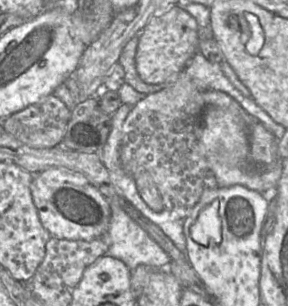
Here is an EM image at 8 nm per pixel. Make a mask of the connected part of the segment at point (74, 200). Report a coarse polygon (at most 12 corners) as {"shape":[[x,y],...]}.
{"shape":[[33,175],[32,199],[51,237],[91,241],[110,205],[85,176]]}

